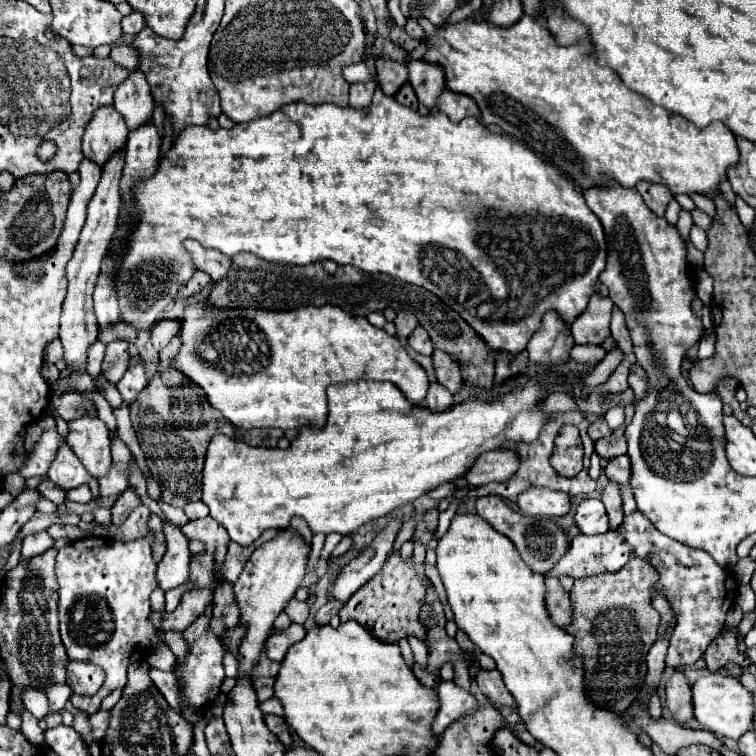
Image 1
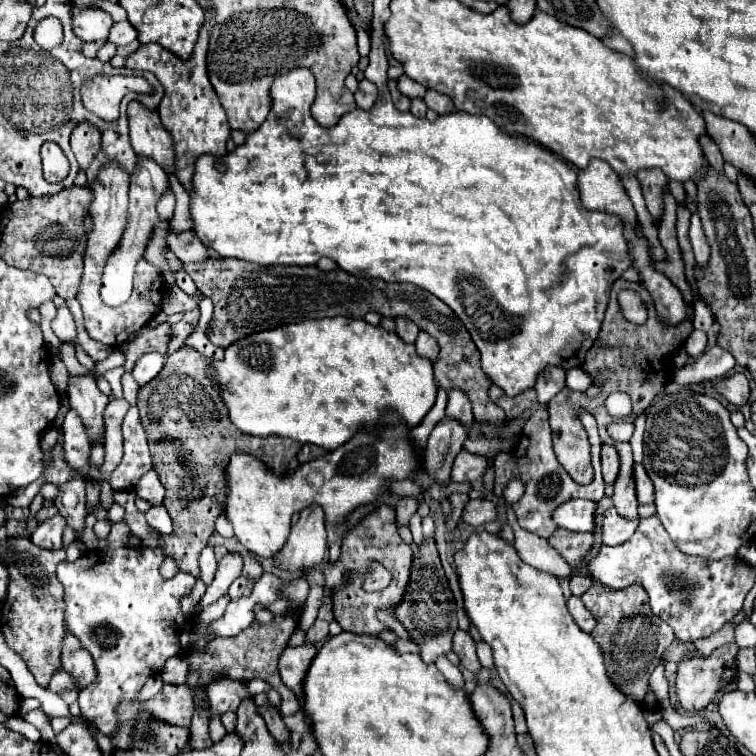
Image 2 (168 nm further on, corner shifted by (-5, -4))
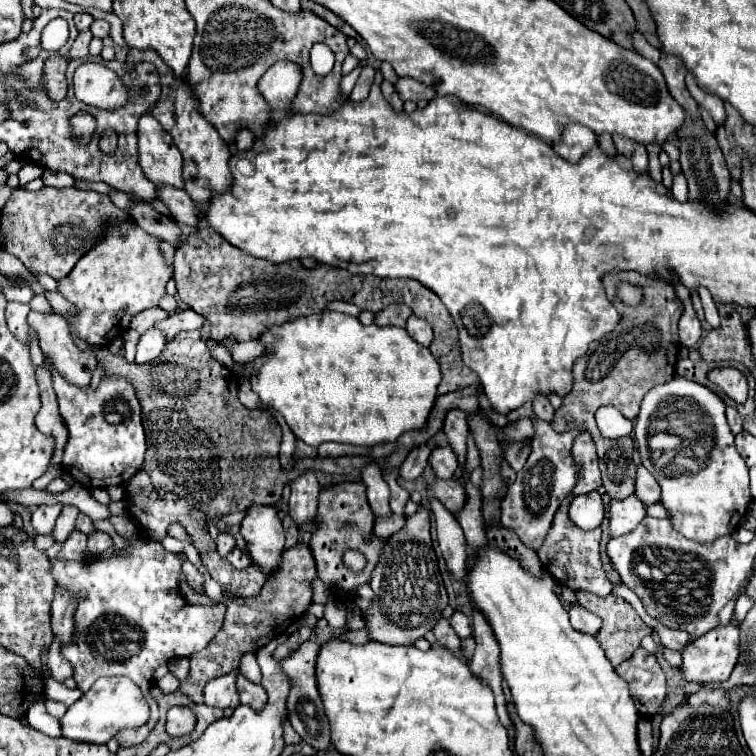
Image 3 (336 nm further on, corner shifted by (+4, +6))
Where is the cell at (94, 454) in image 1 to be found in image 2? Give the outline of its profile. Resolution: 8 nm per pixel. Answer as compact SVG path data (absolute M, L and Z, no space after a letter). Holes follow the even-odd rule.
M70 376L68 378L68 402L72 410L78 410L86 422L86 430L92 440L98 440L104 434L104 408L108 396L102 394L96 386L96 380L88 376Z

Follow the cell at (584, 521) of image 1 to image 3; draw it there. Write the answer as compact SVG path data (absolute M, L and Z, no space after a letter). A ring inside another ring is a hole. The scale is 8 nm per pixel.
M633 494L625 500L611 500L609 504L609 536L623 536L637 528L645 516L645 504Z

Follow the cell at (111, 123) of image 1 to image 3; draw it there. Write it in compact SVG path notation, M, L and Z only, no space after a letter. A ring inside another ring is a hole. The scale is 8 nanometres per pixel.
M133 218L105 224L103 238L75 264L67 278L57 282L59 292L79 310L75 330L85 342L107 346L115 338L121 338L137 312L157 306L167 294L165 284L173 276L173 268L165 264L157 242Z

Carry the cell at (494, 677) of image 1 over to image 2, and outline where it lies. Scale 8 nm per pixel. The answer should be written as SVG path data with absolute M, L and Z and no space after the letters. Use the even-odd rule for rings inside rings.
M456 630L454 634L454 646L452 650L458 654L460 662L464 668L468 668L470 672L478 674L480 672L480 662L478 662L478 656L476 656L476 648L474 648L474 640L468 632L462 632L462 630Z

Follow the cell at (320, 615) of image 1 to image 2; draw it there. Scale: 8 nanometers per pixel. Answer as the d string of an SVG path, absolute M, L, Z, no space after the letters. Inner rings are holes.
M316 620L312 624L312 628L306 632L304 644L318 644L318 642L324 642L326 638L328 638L328 622Z

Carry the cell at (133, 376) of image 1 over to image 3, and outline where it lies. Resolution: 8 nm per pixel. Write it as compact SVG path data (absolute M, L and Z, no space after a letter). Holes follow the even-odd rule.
M149 328L137 342L137 356L135 356L135 362L137 364L145 364L145 362L151 362L155 360L161 350L165 348L165 336L157 330L157 328Z

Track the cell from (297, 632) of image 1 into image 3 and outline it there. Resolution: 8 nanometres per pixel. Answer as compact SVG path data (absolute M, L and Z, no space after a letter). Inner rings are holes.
M305 642L301 644L301 648L297 648L297 652L291 652L285 660L279 660L281 670L289 676L289 696L287 696L287 708L289 708L289 722L295 728L295 732L315 750L329 750L331 742L329 742L329 724L325 718L325 710L317 692L317 682L315 682L315 658L319 652L319 644L317 642Z

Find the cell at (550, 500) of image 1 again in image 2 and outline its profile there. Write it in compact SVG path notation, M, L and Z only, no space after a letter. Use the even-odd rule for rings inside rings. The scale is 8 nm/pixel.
M570 500L558 506L554 512L554 522L572 532L594 532L596 522L596 502L592 500Z

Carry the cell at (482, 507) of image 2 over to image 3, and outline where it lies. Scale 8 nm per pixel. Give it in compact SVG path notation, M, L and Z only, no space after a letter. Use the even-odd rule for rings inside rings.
M437 480L433 486L433 492L443 502L443 506L449 508L453 514L465 506L465 500L467 500L465 488L455 480Z

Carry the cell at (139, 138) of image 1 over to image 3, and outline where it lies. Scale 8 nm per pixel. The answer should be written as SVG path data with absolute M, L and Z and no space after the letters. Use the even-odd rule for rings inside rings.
M159 184L155 186L155 190L157 190L157 200L161 200L169 208L173 220L177 220L179 224L197 224L195 204L185 194L185 190L169 188L169 184Z

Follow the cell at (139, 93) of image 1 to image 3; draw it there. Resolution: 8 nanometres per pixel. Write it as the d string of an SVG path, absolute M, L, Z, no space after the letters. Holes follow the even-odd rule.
M145 114L139 120L137 148L141 168L153 184L171 184L175 188L183 188L181 180L183 158L177 146L173 144L171 136L161 128L161 124L151 114Z

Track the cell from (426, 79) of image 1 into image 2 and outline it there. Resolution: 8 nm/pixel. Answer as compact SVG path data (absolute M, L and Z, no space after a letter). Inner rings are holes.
M406 76L398 78L398 90L400 90L400 94L404 94L408 98L422 98L422 94L426 94L424 86L418 86L418 82L414 82L412 78L406 78Z

